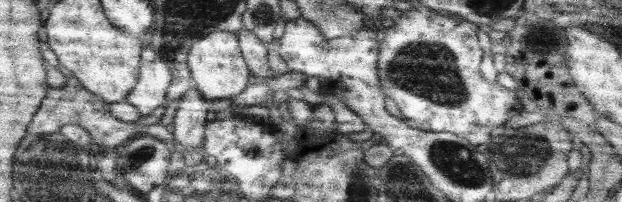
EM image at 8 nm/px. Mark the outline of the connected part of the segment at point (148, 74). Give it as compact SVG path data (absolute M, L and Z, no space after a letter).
M150 35L142 37L142 41L138 80L126 100L145 117L165 103L172 74L166 62L153 49Z

